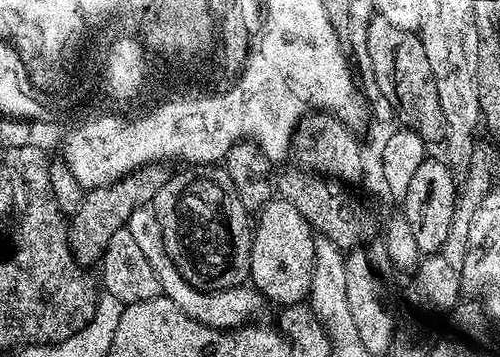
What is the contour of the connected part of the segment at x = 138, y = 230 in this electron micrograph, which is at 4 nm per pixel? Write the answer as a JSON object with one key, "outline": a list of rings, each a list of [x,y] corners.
{"outline":[[[140,208],[132,212],[125,227],[129,232],[133,232],[133,237],[137,239],[137,244],[149,260],[149,265],[153,268],[153,273],[157,275],[157,284],[159,285],[162,297],[173,300],[185,316],[205,324],[209,328],[234,328],[236,326],[245,326],[252,321],[251,318],[258,312],[262,306],[265,306],[265,299],[254,286],[244,284],[225,288],[224,290],[198,290],[191,286],[185,276],[173,264],[173,260],[165,252],[165,240],[161,236],[161,224],[157,224],[157,216],[154,210],[150,208]]]}

